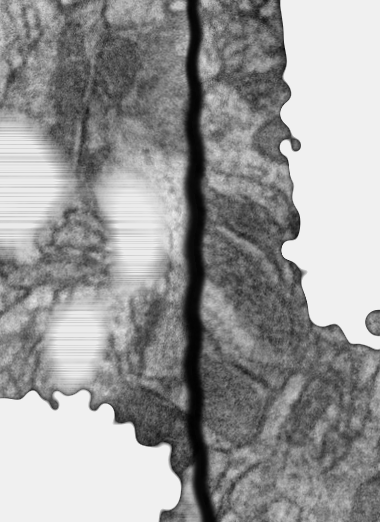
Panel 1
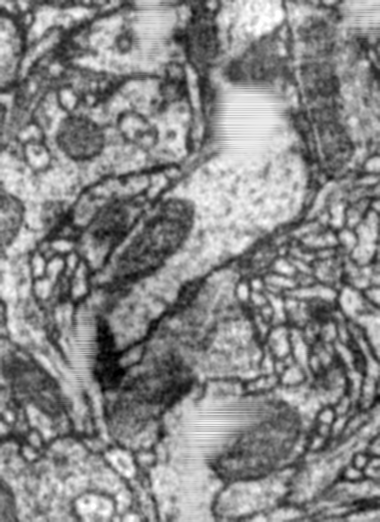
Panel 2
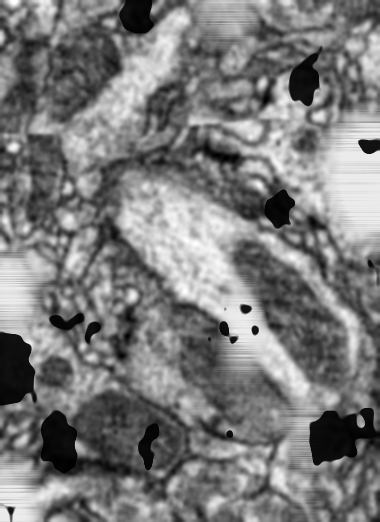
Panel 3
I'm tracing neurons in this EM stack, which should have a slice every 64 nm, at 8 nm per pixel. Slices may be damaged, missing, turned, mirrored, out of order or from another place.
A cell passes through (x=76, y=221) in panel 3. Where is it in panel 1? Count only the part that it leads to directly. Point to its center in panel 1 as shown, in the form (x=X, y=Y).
(x=73, y=235)

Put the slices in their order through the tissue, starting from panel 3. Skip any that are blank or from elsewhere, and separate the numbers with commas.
3, 1, 2

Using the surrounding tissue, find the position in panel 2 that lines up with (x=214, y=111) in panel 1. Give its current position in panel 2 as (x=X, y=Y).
(x=143, y=110)

